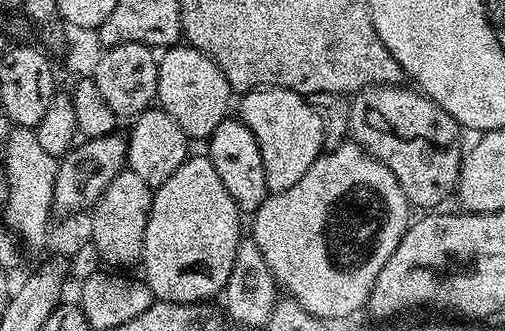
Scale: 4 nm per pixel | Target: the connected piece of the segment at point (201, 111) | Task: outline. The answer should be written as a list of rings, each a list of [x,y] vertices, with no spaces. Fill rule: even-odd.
[[[178,43],[160,54],[155,101],[167,115],[171,115],[171,119],[175,119],[175,123],[179,123],[186,137],[208,139],[215,127],[226,120],[229,96],[231,90],[223,71],[219,71],[217,64],[206,53],[200,53],[188,43]]]

